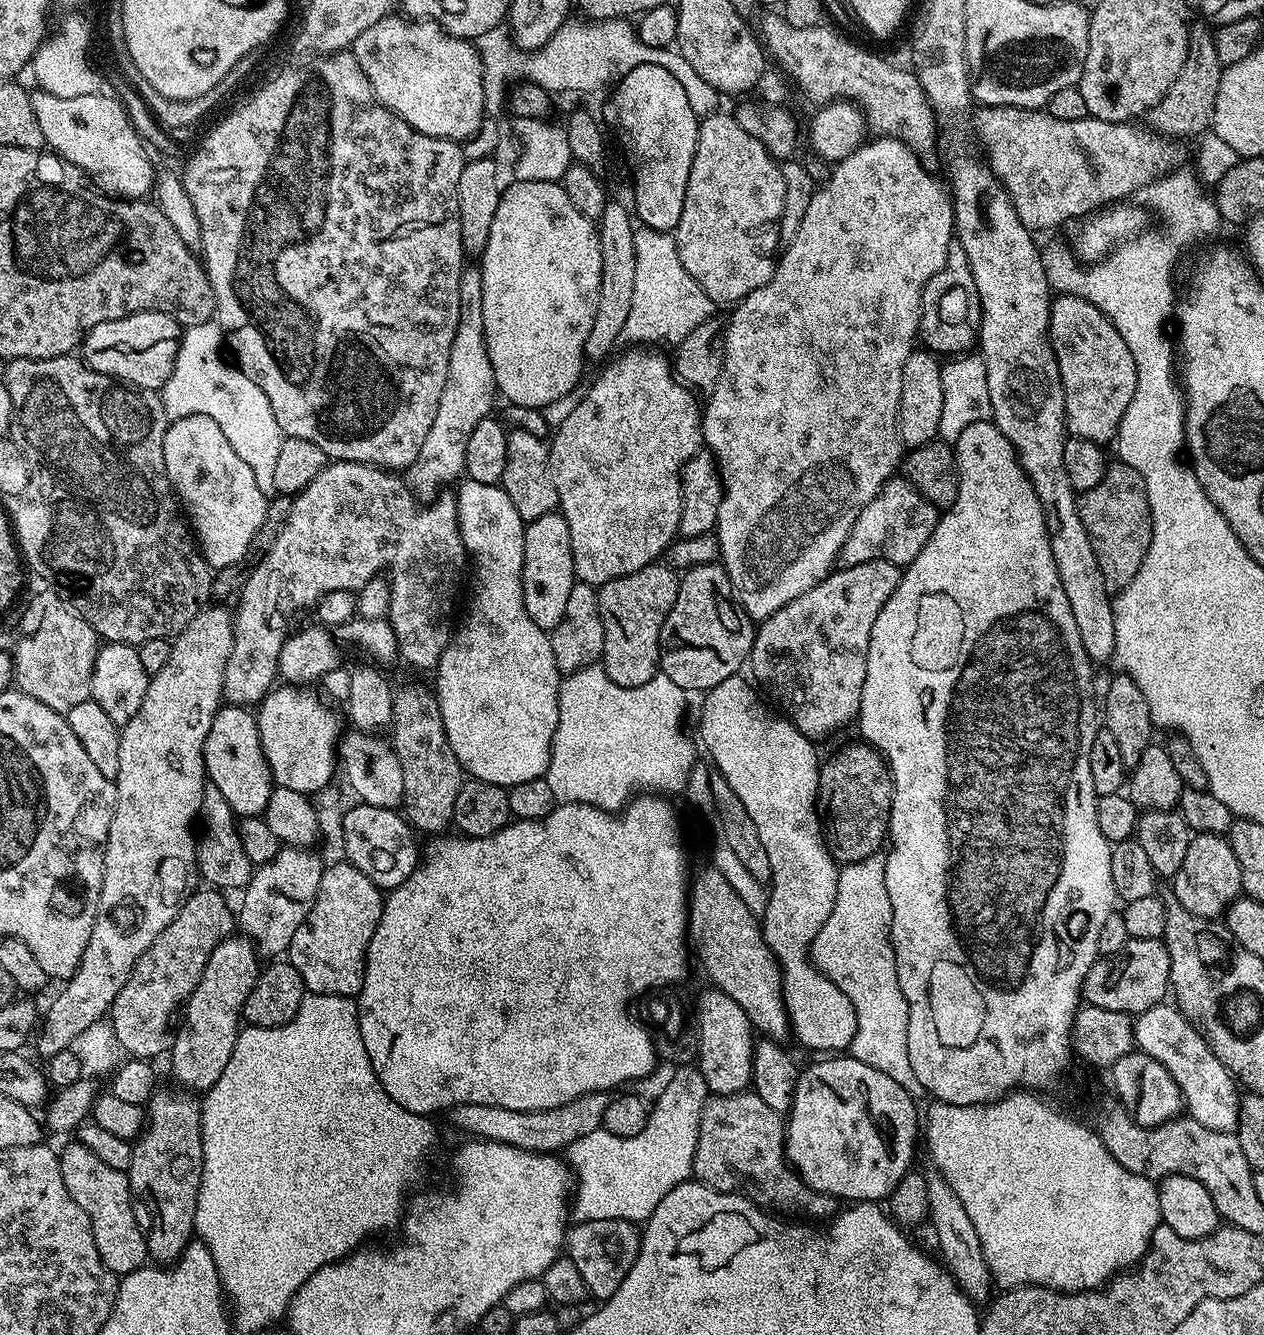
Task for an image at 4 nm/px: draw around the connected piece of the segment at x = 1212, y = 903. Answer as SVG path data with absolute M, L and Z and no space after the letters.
M1195 833L1186 850L1186 858L1182 858L1178 874L1171 877L1170 887L1178 902L1183 908L1190 910L1190 914L1211 921L1215 921L1216 916L1223 917L1229 906L1241 899L1244 891L1242 870L1238 866L1238 858L1234 858L1232 845L1224 836Z

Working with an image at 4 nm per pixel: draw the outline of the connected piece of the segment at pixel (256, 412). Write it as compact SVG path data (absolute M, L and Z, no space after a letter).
M215 322L184 328L174 370L170 378L166 378L164 387L159 389L159 398L169 421L186 418L189 414L206 414L214 418L230 446L234 446L238 458L254 470L260 489L265 494L275 493L274 466L278 463L278 450L282 450L286 438L284 431L278 426L278 418L274 418L274 410L270 410L270 398L266 398L244 372L220 357L223 344L224 334Z

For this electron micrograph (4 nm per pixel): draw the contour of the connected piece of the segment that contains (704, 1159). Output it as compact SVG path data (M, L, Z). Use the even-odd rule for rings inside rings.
M751 1090L737 1092L734 1096L709 1095L704 1102L704 1109L700 1112L700 1125L698 1126L698 1142L692 1163L695 1179L701 1184L708 1184L719 1192L739 1191L747 1196L754 1204L776 1214L784 1214L789 1208L792 1212L800 1212L805 1208L812 1216L831 1217L837 1211L838 1204L825 1192L814 1192L800 1180L800 1175L792 1169L787 1156L784 1155L785 1121L781 1113L770 1110L762 1098L758 1098Z

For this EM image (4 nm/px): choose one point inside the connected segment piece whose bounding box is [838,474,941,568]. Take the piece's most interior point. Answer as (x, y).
(894, 526)

